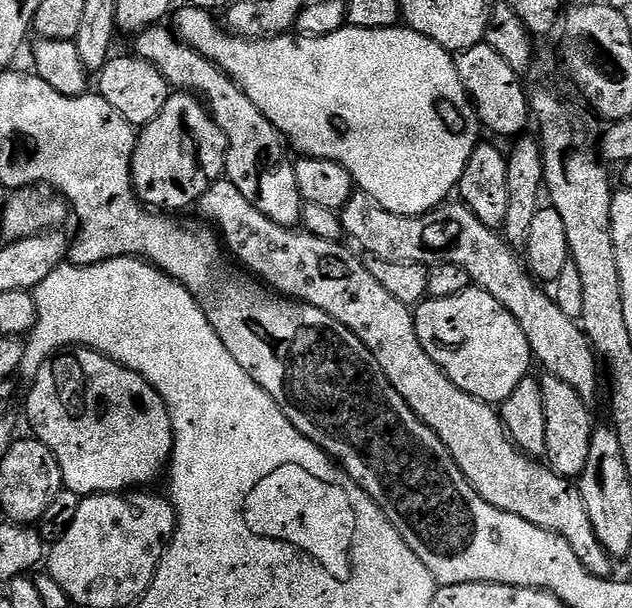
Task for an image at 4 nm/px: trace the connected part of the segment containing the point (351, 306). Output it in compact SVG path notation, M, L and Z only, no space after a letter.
M220 177L200 197L197 211L204 215L200 215L204 220L214 224L226 250L256 279L280 295L300 303L308 303L310 307L329 313L329 317L341 321L345 329L349 329L363 342L365 349L373 353L377 365L381 365L381 373L389 377L389 385L393 385L393 389L401 393L405 405L409 405L409 409L413 409L413 413L417 413L417 417L421 417L421 421L429 425L429 429L433 429L437 437L441 437L445 449L449 449L453 461L457 461L457 469L465 473L469 485L473 485L473 489L482 499L505 513L513 513L541 529L549 529L549 533L565 537L573 553L581 557L581 565L585 565L585 569L589 569L593 577L612 578L613 560L601 545L601 541L597 541L597 533L593 533L593 521L589 521L589 509L585 509L585 501L578 486L570 479L563 479L556 471L552 471L532 456L523 454L511 442L500 412L492 404L483 403L477 397L465 393L465 389L457 389L457 385L449 381L449 377L436 365L433 357L429 357L429 353L421 349L412 308L401 305L397 297L390 295L374 279L373 273L369 273L366 262L350 246L343 247L342 242L321 241L321 237L313 237L308 231L282 227L277 225L277 221L269 221L269 217L265 217L265 213L261 213L257 205L249 205L249 201L245 201L245 197L237 193L237 185L233 185L225 177Z

